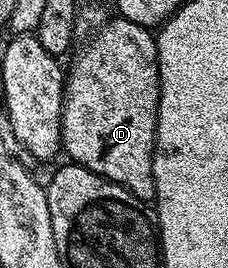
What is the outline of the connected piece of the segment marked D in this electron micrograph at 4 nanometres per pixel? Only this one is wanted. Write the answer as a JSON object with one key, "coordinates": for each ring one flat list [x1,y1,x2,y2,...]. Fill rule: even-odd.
{"coordinates":[[119,16,109,17,108,21,95,31,87,39,84,51,77,56,66,70,64,80,64,115,62,116,62,128,60,136,62,139,62,150,69,154,71,161,78,166,84,166,90,172,101,174,112,182,124,186,134,196,138,196,144,202,151,203,156,196,156,185,154,184,154,172,152,171,152,149,156,147,156,117,158,116,158,104,160,103,160,73,158,72,158,48,156,47,156,34,147,26,139,26,130,20]]}

